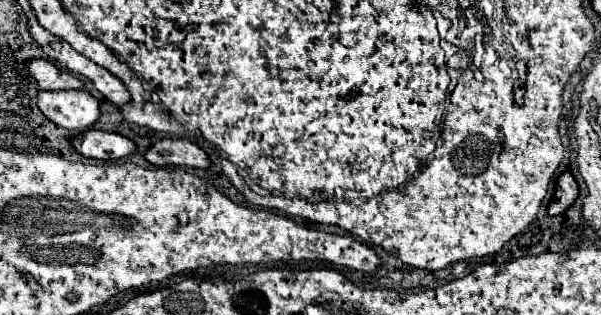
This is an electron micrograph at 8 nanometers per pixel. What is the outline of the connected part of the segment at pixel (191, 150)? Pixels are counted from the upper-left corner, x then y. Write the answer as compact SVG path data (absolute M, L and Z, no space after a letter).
M160 139L146 153L144 159L158 167L192 167L206 169L208 155L186 139Z

